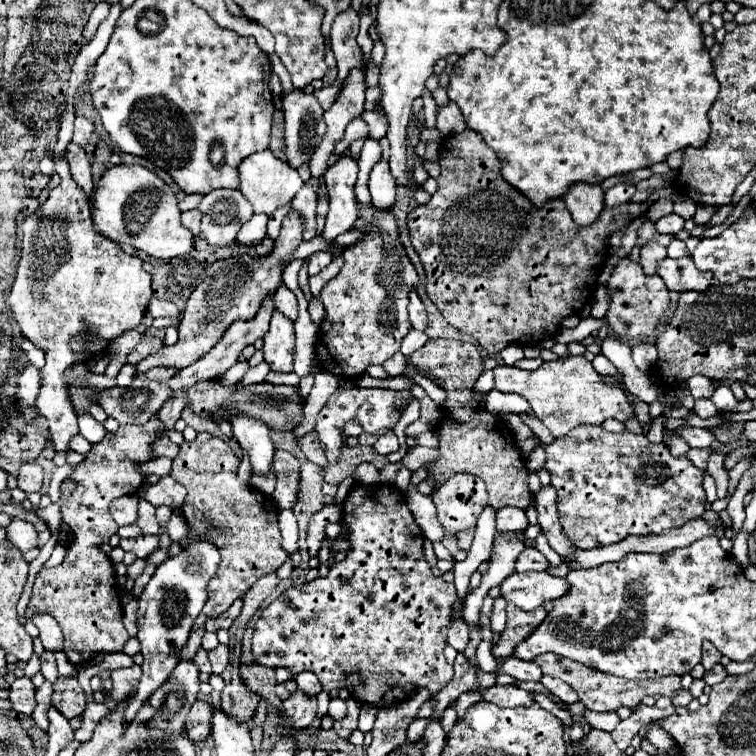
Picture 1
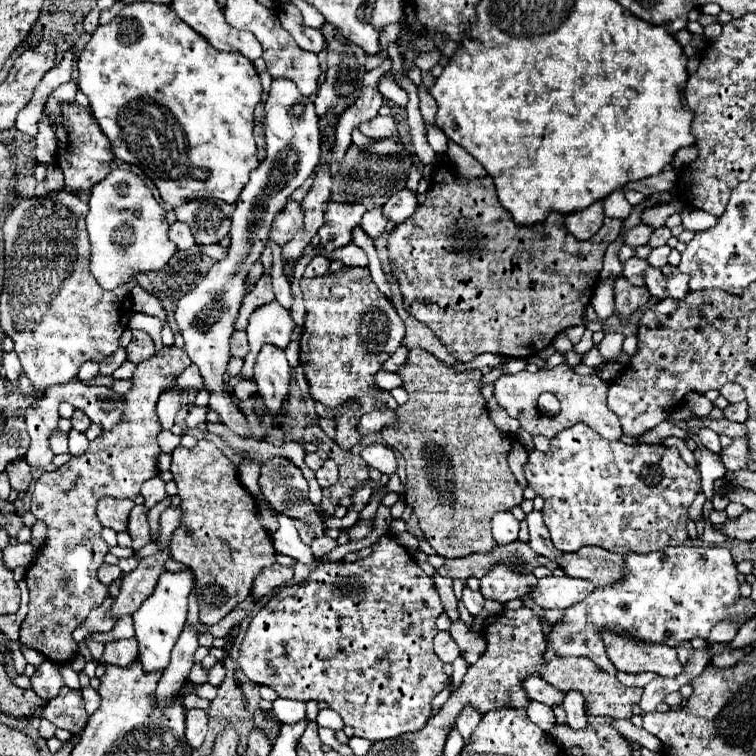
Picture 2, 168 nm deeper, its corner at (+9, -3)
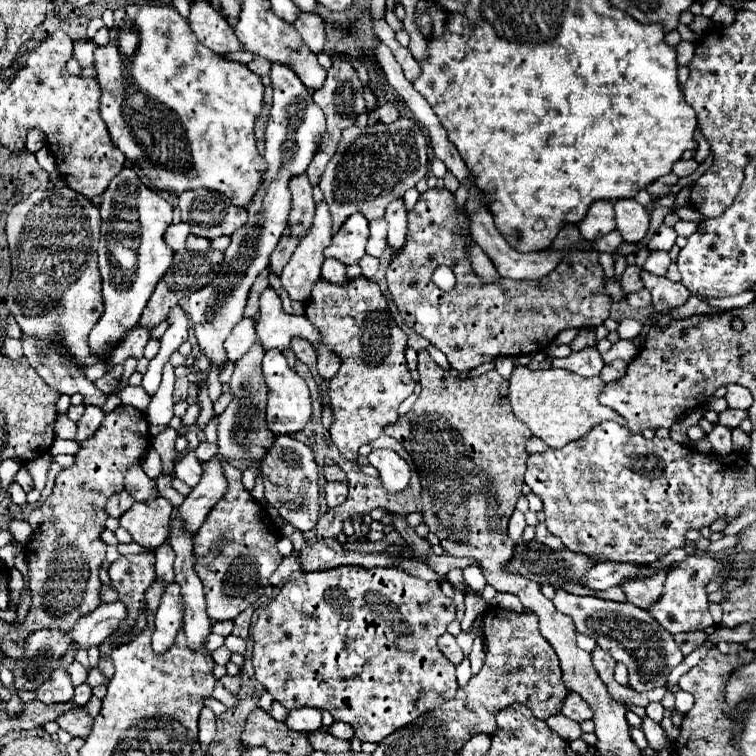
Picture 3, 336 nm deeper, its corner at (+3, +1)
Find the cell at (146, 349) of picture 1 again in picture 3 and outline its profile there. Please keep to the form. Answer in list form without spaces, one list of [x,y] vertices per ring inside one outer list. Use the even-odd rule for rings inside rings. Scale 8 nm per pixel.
[[[161,280],[161,282],[157,284],[157,288],[153,290],[153,294],[151,294],[151,298],[149,298],[149,302],[147,302],[145,310],[143,310],[143,316],[141,316],[141,320],[139,320],[139,326],[141,326],[141,328],[147,328],[147,330],[151,332],[157,324],[161,324],[161,322],[167,318],[169,310],[171,310],[175,304],[177,304],[175,294],[169,290],[167,282]]]

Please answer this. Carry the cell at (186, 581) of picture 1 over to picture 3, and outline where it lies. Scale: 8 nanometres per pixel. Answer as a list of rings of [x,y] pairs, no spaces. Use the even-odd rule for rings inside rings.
[[[171,582],[165,588],[161,596],[161,604],[155,612],[153,650],[157,656],[165,654],[173,646],[179,630],[183,628],[183,608],[185,608],[185,602],[179,590],[179,584]]]

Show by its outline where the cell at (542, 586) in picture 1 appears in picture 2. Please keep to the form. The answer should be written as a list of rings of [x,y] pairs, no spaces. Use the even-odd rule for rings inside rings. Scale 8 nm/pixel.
[[[561,576],[561,578],[541,578],[537,588],[531,592],[535,602],[545,608],[569,608],[587,594],[593,592],[593,584],[589,580],[581,578],[571,578],[571,576]]]

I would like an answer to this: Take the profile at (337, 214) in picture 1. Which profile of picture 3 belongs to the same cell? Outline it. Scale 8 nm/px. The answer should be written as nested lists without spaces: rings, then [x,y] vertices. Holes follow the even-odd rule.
[[[353,214],[331,238],[331,244],[325,248],[327,258],[337,258],[343,264],[355,264],[365,254],[365,244],[369,238],[369,226],[363,214]]]

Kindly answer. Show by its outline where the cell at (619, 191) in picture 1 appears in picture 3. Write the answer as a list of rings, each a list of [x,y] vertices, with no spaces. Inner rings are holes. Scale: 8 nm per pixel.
[[[633,198],[615,202],[615,222],[625,242],[641,242],[649,230],[649,214]]]

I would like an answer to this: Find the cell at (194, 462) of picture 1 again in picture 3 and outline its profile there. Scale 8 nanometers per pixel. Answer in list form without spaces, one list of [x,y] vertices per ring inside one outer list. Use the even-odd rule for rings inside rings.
[[[223,460],[221,466],[227,478],[227,492],[221,502],[211,508],[203,526],[193,536],[195,572],[205,586],[207,612],[215,622],[233,620],[239,612],[257,602],[269,584],[269,576],[283,560],[277,552],[281,530],[275,522],[271,522],[269,514],[251,496],[251,492],[243,488],[241,470],[231,466],[227,460]]]

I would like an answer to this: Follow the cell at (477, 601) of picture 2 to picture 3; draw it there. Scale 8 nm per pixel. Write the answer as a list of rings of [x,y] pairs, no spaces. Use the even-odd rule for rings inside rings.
[[[465,594],[465,614],[461,621],[461,630],[467,631],[474,620],[482,616],[487,610],[487,606],[481,601],[479,596]]]

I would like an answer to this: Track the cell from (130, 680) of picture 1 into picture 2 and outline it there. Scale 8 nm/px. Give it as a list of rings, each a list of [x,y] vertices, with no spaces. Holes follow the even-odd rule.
[[[85,686],[85,688],[81,690],[81,694],[83,694],[83,700],[85,700],[85,710],[87,710],[87,714],[91,716],[91,714],[99,708],[101,698],[99,698],[99,694],[97,694],[91,686]]]

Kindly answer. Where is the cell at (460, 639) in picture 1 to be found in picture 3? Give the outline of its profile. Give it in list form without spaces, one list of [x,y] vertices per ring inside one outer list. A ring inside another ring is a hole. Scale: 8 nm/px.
[[[449,632],[441,634],[439,636],[439,650],[453,662],[453,664],[459,664],[463,660],[463,652],[455,640],[455,636],[451,636]]]

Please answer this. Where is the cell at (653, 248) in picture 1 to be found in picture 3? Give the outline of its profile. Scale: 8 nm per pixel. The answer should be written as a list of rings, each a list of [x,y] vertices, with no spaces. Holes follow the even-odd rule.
[[[635,264],[627,266],[627,270],[625,270],[625,272],[623,272],[623,276],[621,276],[621,284],[623,284],[623,292],[625,292],[625,296],[627,296],[627,294],[631,294],[631,292],[641,290],[641,288],[643,288],[641,268],[639,268],[639,266],[635,266]]]

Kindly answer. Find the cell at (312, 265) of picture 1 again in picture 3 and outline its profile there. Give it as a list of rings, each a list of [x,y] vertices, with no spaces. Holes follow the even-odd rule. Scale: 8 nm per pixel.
[[[325,258],[323,268],[321,268],[321,276],[329,282],[337,282],[337,284],[345,284],[347,276],[345,276],[345,266],[341,262],[335,262],[335,258]]]

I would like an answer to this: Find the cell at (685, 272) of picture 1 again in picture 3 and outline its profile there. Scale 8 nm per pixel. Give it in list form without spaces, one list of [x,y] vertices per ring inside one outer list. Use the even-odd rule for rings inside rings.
[[[643,270],[641,278],[643,278],[645,288],[653,296],[655,312],[667,312],[671,308],[679,308],[691,296],[691,292],[681,282],[671,282],[665,276],[655,276],[655,274],[649,274]]]

